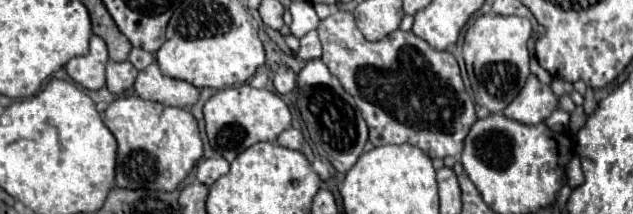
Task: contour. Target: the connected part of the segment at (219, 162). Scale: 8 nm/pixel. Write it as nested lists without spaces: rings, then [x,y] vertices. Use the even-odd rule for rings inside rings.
[[[212,157],[212,159],[204,159],[198,163],[196,167],[196,177],[200,183],[204,185],[212,185],[218,177],[222,177],[226,171],[230,169],[230,163],[224,157]]]

